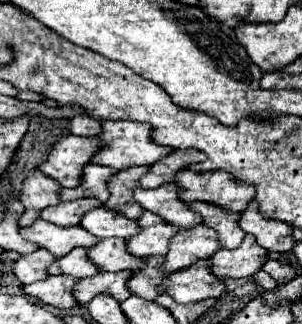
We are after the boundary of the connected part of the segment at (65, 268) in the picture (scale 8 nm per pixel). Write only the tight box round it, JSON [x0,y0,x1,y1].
[49,248,97,278]

